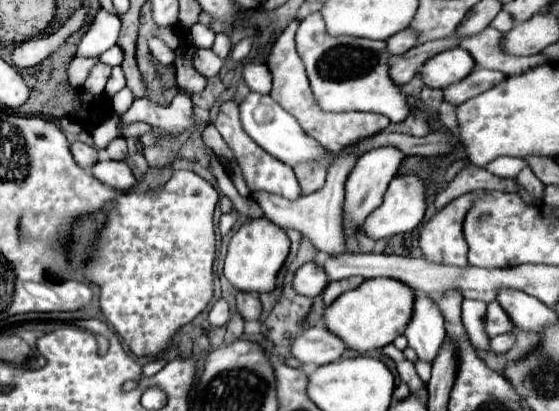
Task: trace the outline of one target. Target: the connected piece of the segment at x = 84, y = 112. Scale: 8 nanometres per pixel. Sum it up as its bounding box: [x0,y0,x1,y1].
[21,30,111,124]

